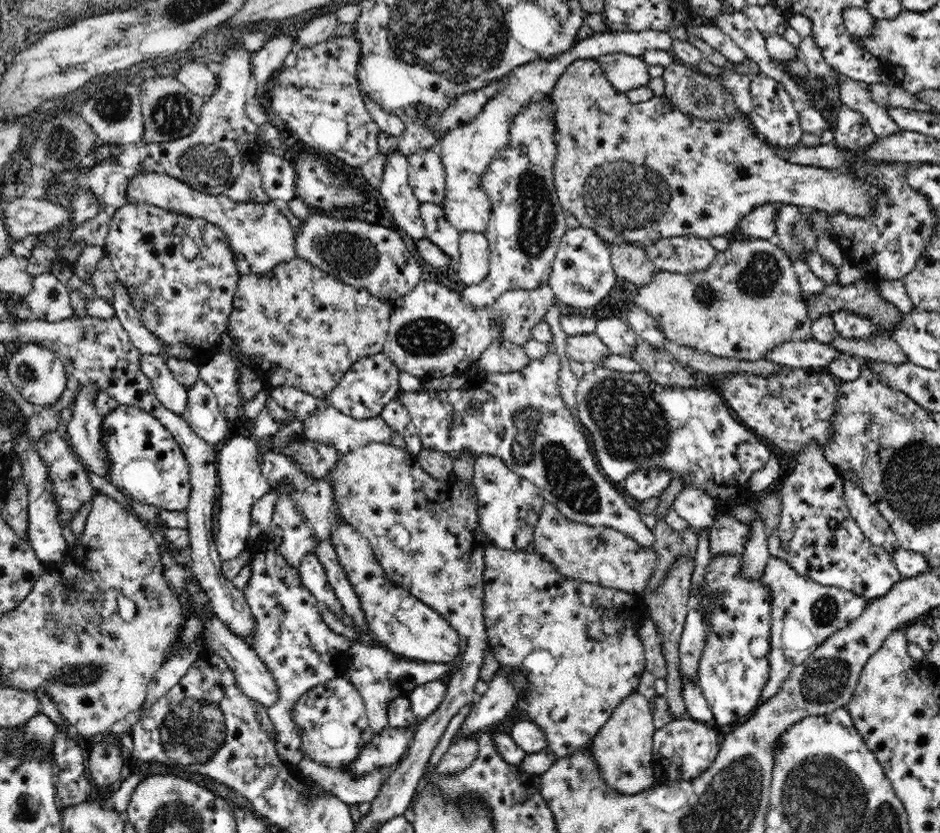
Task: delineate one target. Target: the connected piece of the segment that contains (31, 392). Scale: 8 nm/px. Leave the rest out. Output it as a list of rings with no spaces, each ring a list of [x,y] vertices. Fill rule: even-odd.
[[[26,342],[22,346],[18,346],[18,350],[8,358],[8,376],[12,380],[12,384],[16,386],[16,390],[34,406],[50,406],[54,404],[62,392],[68,386],[66,380],[66,372],[64,372],[64,360],[58,356],[58,352],[40,346],[36,342]]]

